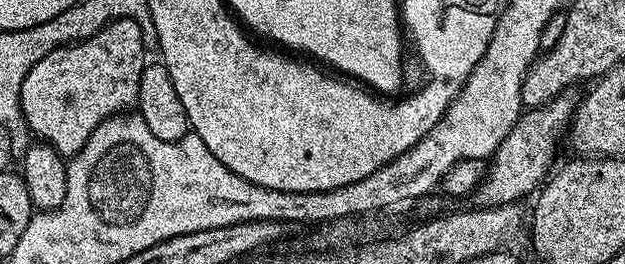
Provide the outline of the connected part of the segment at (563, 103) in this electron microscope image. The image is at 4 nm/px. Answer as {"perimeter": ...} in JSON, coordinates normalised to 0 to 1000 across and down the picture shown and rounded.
{"perimeter":[[[915,356],[891,360],[878,390],[866,405],[848,405],[827,447],[827,470],[811,504],[811,519],[798,549],[795,576],[781,606],[774,663],[754,742],[755,780],[803,784],[813,769],[834,761],[838,739],[851,742],[870,697],[875,667],[886,644],[885,598],[891,587],[891,538],[906,523],[910,470],[917,462],[917,424],[923,417],[925,379],[915,375]]]}

